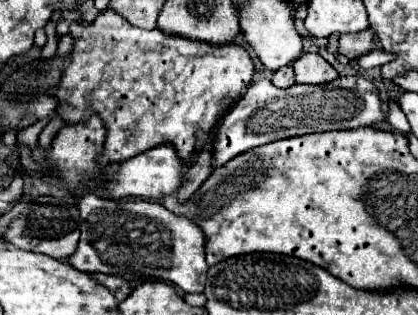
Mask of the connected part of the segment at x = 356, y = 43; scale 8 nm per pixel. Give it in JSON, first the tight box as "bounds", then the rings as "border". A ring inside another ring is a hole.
{"bounds":[338,29,374,59],"border":[[[366,29],[362,33],[346,33],[338,39],[338,53],[346,55],[348,59],[358,59],[360,55],[374,49],[374,31]]]}

